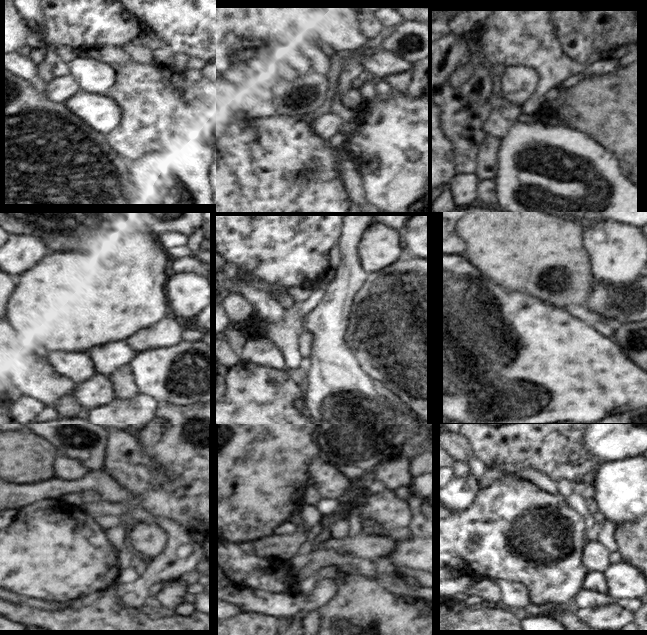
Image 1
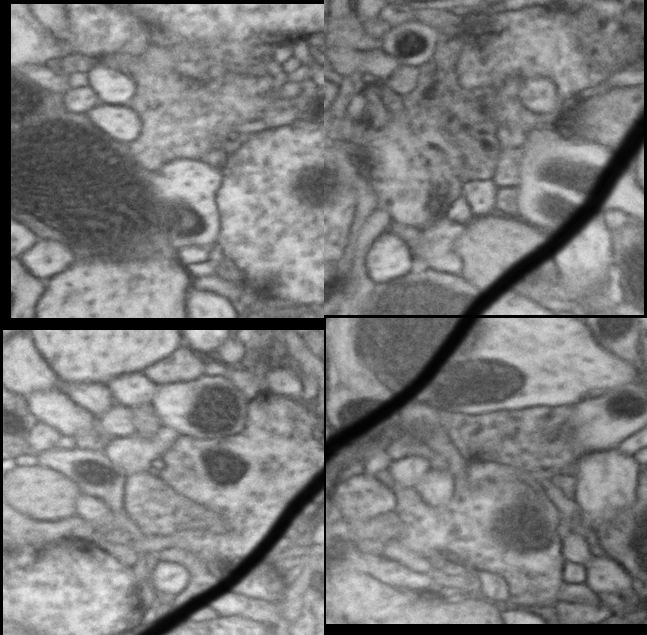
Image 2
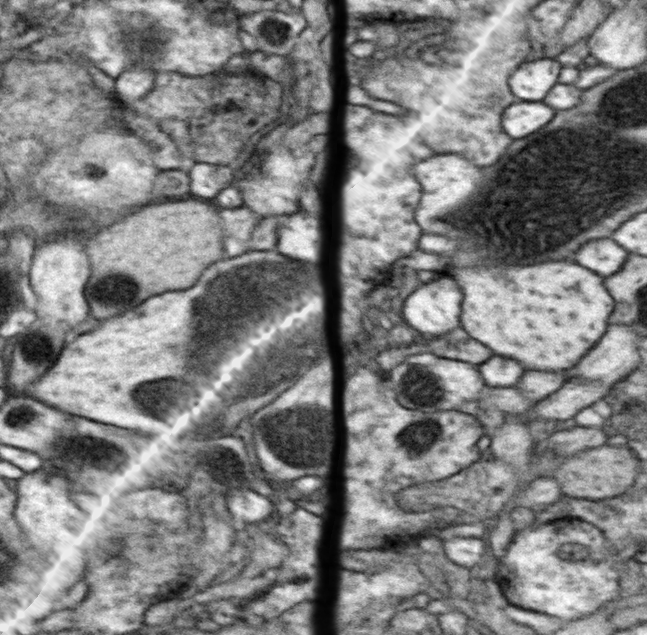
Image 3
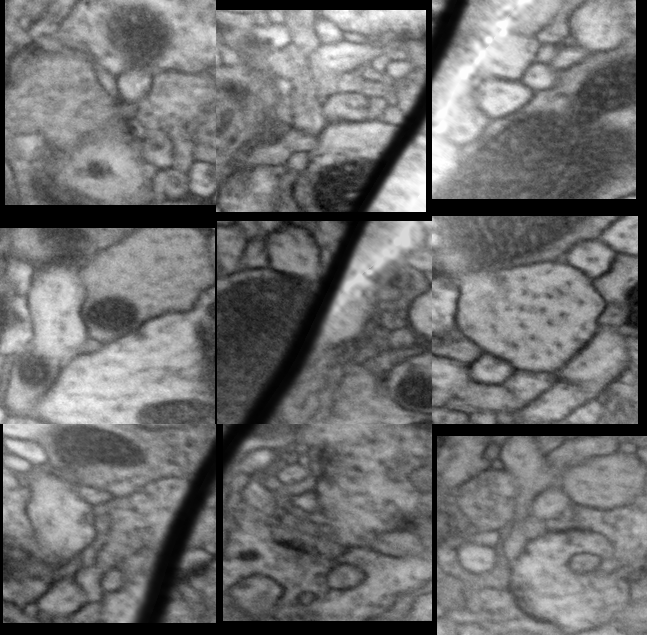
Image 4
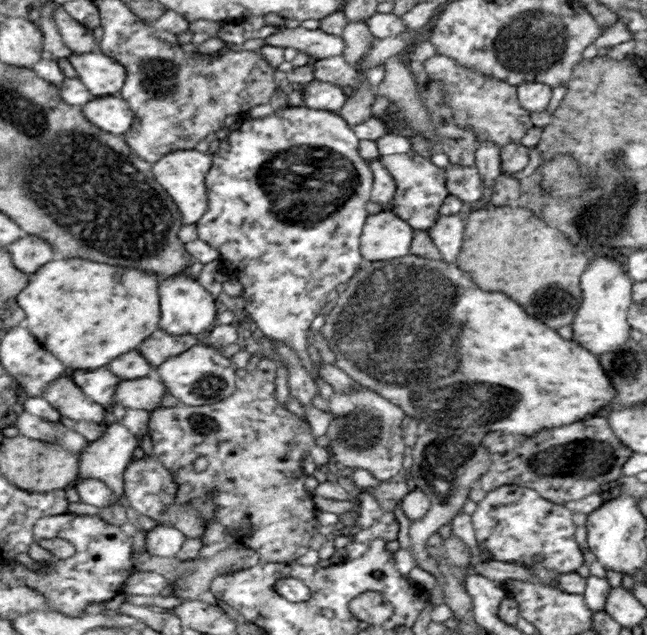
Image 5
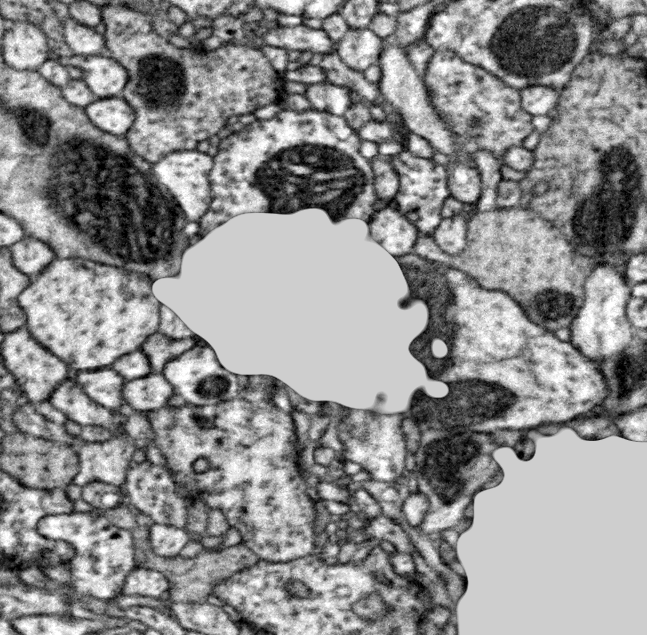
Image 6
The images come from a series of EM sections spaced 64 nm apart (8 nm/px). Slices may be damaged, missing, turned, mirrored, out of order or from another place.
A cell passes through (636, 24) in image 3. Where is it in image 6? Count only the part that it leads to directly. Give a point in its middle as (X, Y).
(26, 46)

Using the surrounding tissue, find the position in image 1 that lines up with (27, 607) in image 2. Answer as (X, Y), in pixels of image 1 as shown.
(7, 568)

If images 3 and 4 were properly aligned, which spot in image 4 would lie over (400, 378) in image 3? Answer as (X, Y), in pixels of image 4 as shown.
(400, 379)

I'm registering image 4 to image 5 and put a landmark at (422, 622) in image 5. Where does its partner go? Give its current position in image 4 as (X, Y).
(193, 603)

